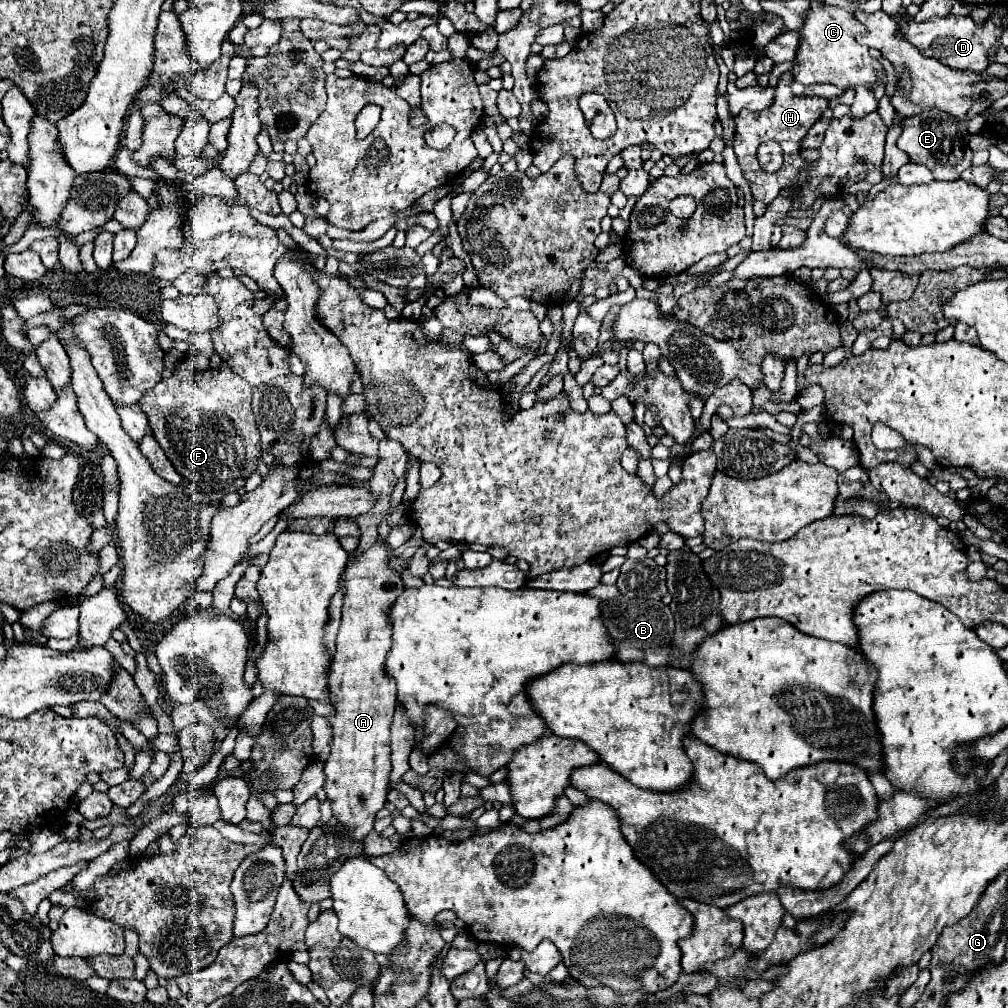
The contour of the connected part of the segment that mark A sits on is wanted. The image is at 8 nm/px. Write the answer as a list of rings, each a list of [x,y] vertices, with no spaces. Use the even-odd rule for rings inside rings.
[[[376,540],[364,552],[350,554],[344,572],[344,588],[346,594],[336,654],[328,676],[336,716],[328,718],[334,738],[332,754],[324,766],[324,790],[332,800],[334,816],[352,828],[354,840],[364,840],[388,794],[390,724],[396,706],[396,682],[388,678],[384,662],[392,646],[390,610],[404,592],[402,574],[390,568],[390,546],[384,540]]]

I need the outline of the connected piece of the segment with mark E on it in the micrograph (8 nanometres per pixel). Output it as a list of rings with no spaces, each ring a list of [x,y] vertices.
[[[928,110],[920,116],[906,118],[902,124],[902,134],[898,138],[898,148],[910,156],[910,162],[924,164],[940,180],[958,180],[960,174],[970,168],[972,150],[968,148],[968,126],[946,112]]]

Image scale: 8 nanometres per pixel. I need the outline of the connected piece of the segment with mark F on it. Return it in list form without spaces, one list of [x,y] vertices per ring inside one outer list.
[[[184,358],[182,366],[166,380],[158,382],[148,394],[142,396],[140,406],[148,414],[150,428],[158,444],[162,446],[168,460],[174,464],[176,472],[188,480],[198,494],[208,502],[218,502],[230,492],[242,488],[248,476],[256,470],[256,464],[262,456],[260,452],[260,432],[256,428],[256,418],[250,408],[252,388],[240,380],[228,366],[220,370],[196,370],[192,368],[192,358]]]

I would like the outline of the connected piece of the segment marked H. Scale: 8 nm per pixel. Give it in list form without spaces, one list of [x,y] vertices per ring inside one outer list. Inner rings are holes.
[[[784,72],[776,84],[776,98],[772,102],[772,106],[768,106],[768,110],[760,110],[760,112],[748,112],[744,110],[742,114],[738,114],[734,118],[736,122],[736,132],[734,132],[734,152],[738,156],[740,168],[746,176],[746,180],[750,182],[752,188],[752,196],[754,200],[762,200],[764,204],[770,204],[780,190],[784,188],[792,188],[796,186],[796,176],[800,170],[808,168],[808,162],[802,160],[798,156],[800,152],[800,140],[806,136],[806,132],[812,128],[812,124],[822,116],[822,112],[828,108],[828,100],[822,96],[794,96],[792,92],[792,74]],[[764,140],[776,140],[782,150],[784,150],[784,164],[776,174],[766,174],[760,164],[758,164],[758,156],[756,150]]]

